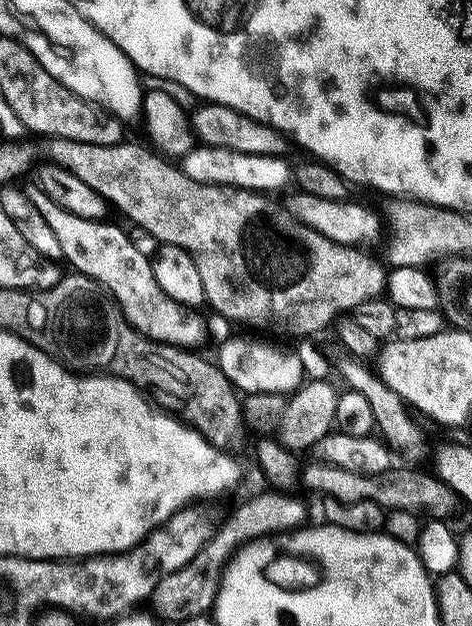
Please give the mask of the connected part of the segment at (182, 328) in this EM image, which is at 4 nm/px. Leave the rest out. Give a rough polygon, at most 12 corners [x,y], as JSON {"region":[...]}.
{"region":[[33,195],[64,260],[148,339],[201,349],[206,320],[107,221]]}

